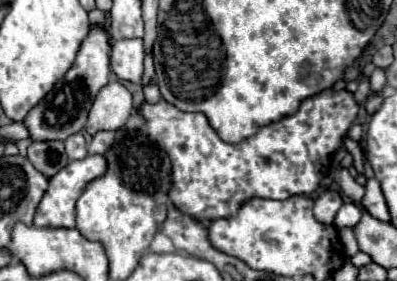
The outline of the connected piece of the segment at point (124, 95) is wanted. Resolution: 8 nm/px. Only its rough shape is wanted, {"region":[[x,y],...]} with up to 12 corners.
{"region":[[119,81],[97,93],[85,129],[115,131],[127,123],[131,93]]}

